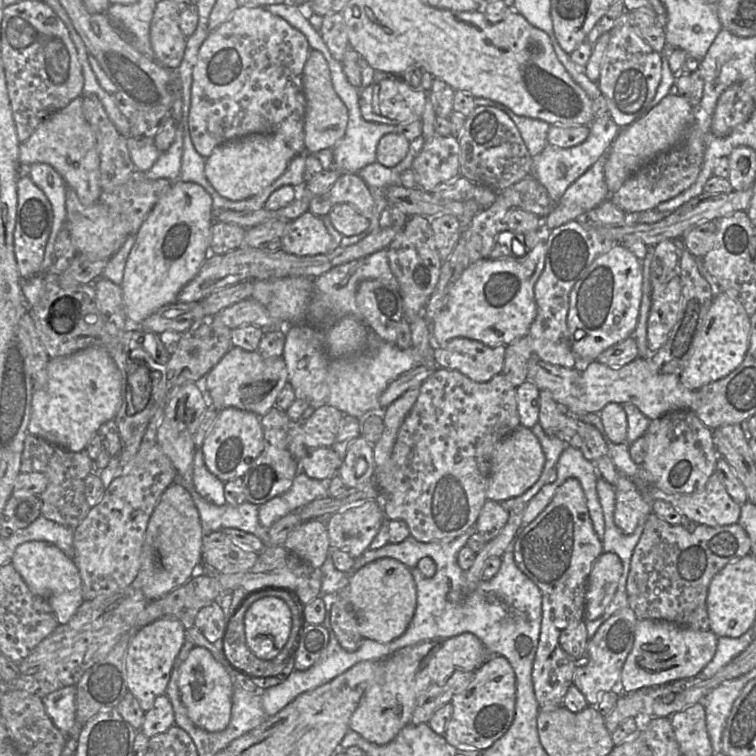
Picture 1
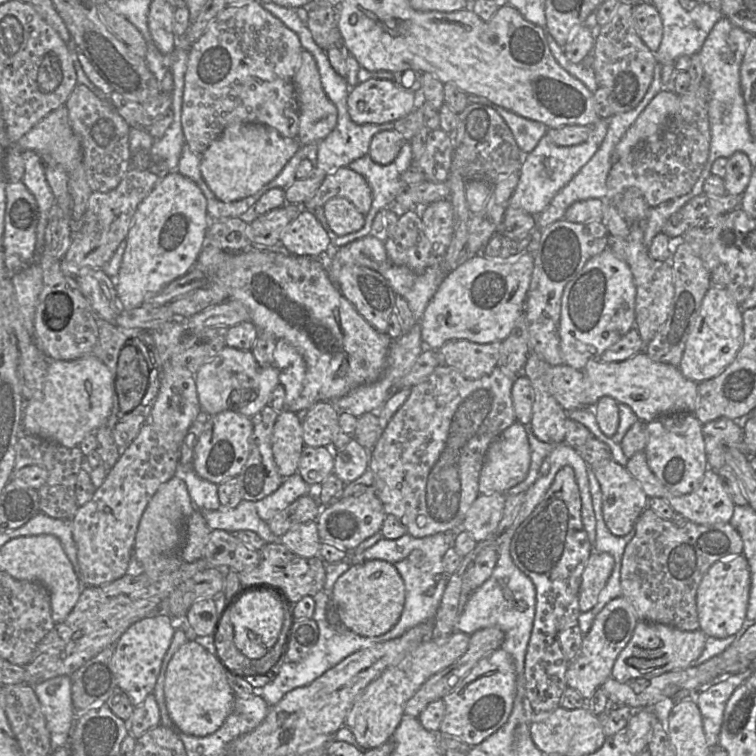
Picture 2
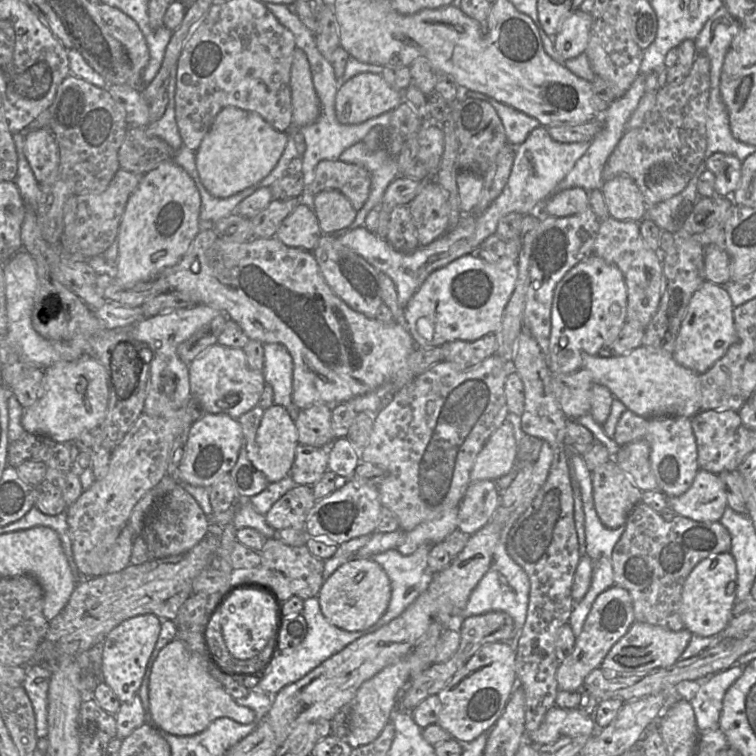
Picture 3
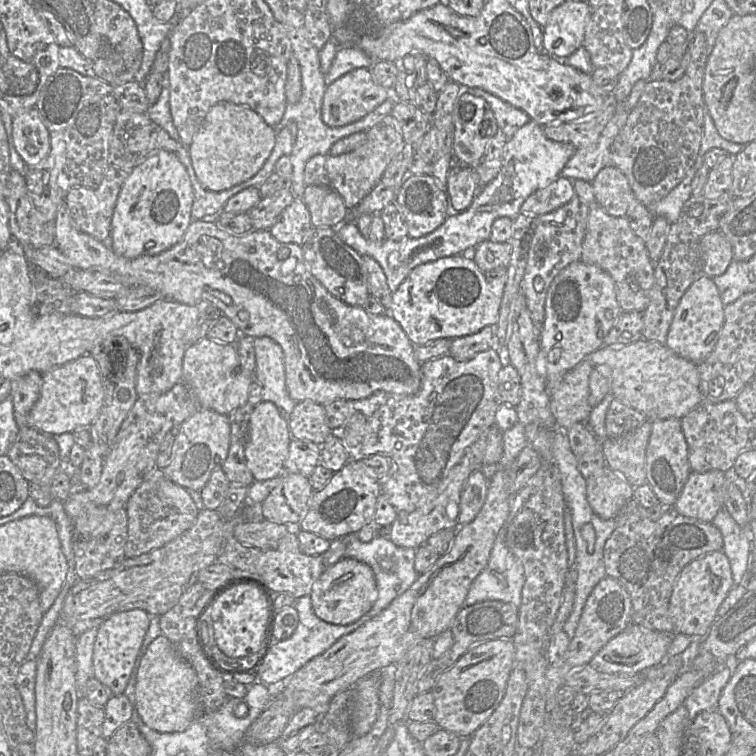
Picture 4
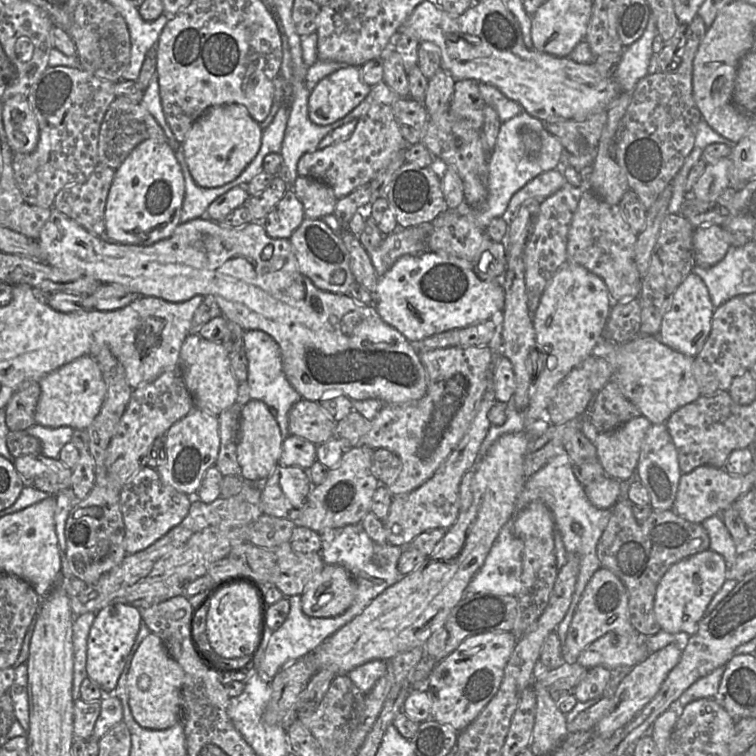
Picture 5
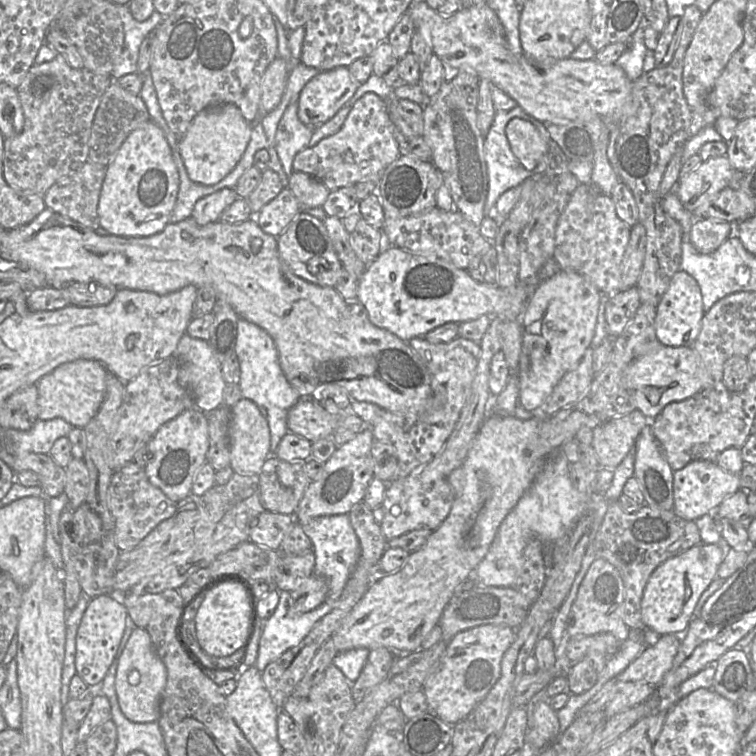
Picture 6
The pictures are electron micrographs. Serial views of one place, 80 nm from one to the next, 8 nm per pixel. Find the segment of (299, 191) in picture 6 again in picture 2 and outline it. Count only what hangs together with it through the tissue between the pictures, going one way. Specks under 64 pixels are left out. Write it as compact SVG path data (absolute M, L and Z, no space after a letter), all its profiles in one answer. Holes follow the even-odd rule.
M333 197L322 208L330 229L337 236L356 232L364 226L365 215L346 198Z

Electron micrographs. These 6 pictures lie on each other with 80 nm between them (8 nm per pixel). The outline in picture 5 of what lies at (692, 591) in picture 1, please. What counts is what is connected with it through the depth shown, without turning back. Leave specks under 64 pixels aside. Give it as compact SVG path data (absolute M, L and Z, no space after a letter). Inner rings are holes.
M621 497L611 509L609 522L597 544L597 556L601 565L612 571L627 589L629 620L635 631L641 636L652 636L661 631L654 613L654 600L661 579L672 565L709 550L710 538L702 524L682 518L674 509L654 510L648 518L637 519L631 509L630 501L627 497Z

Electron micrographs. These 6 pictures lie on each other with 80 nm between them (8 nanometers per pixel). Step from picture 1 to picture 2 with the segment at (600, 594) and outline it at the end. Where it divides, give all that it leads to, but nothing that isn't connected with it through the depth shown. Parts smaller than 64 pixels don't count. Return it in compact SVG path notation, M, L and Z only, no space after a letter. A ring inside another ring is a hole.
M593 551L586 563L579 588L580 611L591 610L598 602L598 596L605 587L614 568L614 558L605 552Z

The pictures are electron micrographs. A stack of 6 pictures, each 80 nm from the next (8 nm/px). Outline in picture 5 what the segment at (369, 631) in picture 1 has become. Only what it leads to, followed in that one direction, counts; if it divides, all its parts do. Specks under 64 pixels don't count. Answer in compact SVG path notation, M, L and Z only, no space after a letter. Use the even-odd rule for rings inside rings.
M326 564L300 595L302 611L310 617L339 616L352 606L356 591L354 579L343 566Z

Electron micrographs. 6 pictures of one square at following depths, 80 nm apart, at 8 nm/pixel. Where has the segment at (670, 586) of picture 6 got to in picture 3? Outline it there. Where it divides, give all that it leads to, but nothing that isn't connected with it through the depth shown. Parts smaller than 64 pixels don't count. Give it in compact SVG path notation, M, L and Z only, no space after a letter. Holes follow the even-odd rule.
M729 552L700 561L686 578L682 589L681 617L685 629L701 637L720 636L733 616L736 586L736 563Z

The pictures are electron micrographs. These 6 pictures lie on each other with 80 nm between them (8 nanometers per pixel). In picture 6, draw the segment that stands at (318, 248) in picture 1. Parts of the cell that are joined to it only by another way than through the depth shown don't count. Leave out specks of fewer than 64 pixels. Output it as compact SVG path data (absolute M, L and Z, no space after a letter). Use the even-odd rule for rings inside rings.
M284 188L252 217L268 235L278 237L301 212L301 205L289 188Z

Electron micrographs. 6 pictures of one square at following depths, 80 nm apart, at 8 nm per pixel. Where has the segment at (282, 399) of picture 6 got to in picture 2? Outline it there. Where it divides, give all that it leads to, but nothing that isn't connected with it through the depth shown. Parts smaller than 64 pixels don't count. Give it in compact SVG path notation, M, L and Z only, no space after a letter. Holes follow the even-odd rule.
M284 339L277 340L273 357L273 366L279 372L279 384L285 389L285 407L288 407L303 389L305 361L299 351Z

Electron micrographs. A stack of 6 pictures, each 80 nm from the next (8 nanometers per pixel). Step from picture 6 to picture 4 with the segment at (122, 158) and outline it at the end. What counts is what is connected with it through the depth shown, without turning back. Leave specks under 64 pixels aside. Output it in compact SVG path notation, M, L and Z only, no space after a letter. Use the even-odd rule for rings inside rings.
M160 150L134 167L125 180L114 208L110 238L112 250L119 256L134 259L142 255L157 255L177 244L192 222L193 188L185 166L177 156Z

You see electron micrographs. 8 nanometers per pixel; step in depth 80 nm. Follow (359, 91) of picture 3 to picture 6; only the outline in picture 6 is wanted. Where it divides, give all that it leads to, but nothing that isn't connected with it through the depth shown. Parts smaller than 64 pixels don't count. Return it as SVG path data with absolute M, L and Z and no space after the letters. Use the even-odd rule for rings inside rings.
M346 66L321 71L310 79L298 97L298 117L308 126L331 119L356 93L359 85Z

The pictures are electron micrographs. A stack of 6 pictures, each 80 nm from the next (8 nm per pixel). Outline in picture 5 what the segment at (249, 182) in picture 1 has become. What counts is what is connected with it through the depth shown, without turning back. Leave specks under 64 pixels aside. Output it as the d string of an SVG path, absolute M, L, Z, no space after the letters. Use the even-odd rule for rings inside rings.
M242 104L208 108L192 125L181 148L195 182L205 188L223 186L236 179L258 154L263 129Z

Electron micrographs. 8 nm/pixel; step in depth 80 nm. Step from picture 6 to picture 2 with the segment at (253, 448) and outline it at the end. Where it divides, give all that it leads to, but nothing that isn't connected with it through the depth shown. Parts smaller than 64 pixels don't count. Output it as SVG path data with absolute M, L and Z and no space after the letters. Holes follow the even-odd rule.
M283 409L273 429L272 450L279 473L284 478L297 473L303 446L301 420L296 413Z

